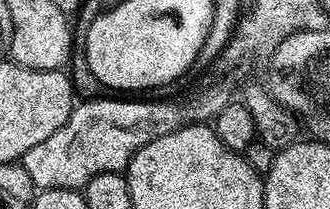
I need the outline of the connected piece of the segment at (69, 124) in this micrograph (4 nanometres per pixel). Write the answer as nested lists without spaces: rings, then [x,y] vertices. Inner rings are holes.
[[[168,96],[142,102],[136,98],[100,98],[75,105],[70,118],[22,158],[32,184],[46,189],[81,189],[94,176],[125,171],[134,153],[150,141],[173,133],[168,124]]]

